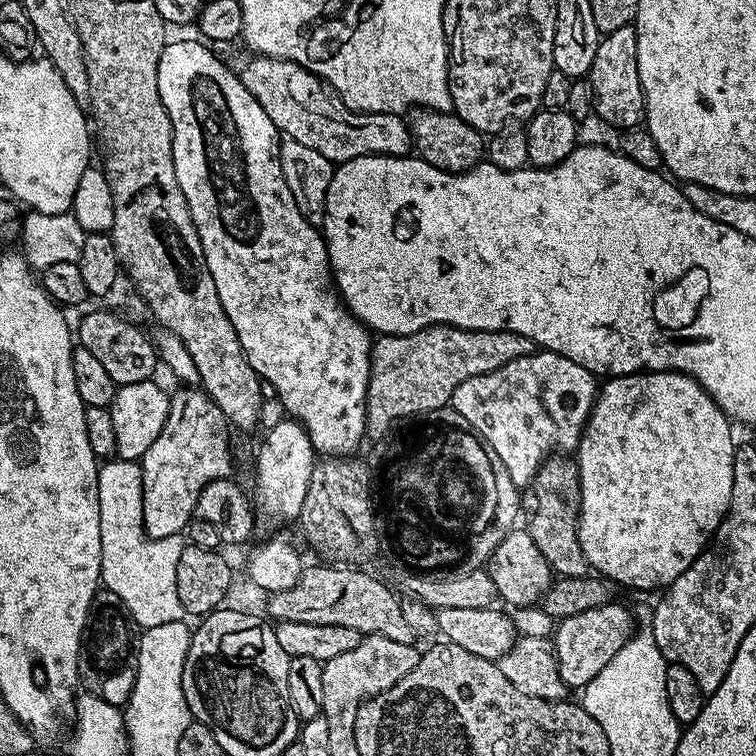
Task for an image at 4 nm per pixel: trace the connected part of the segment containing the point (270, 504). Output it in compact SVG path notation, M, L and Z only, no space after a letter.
M291 418L280 421L264 437L260 453L256 456L258 488L256 496L254 492L254 500L259 515L268 520L299 521L302 502L306 502L306 490L310 487L310 474L318 462L318 453L312 448L306 430Z

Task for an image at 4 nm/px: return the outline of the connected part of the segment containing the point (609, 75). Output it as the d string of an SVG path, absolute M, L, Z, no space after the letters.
M632 24L622 26L622 30L609 32L601 39L598 54L594 54L590 79L597 117L600 115L615 130L634 128L645 123L644 91L638 74L638 38Z

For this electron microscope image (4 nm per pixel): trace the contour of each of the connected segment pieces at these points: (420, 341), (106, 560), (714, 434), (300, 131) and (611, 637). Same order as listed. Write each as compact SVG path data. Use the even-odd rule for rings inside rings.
M435 324L405 336L380 336L372 346L372 365L366 394L366 432L384 438L393 426L426 412L449 407L454 390L466 378L490 374L514 358L533 355L536 343L522 334L502 330L462 330Z
M112 458L99 465L98 506L102 530L100 578L103 587L122 598L132 616L132 623L141 629L185 619L182 602L178 602L176 579L178 558L182 558L186 540L183 535L165 540L148 539L144 532L142 469L137 461Z
M643 371L635 372L632 376L613 376L605 379L603 383L599 385L596 393L596 401L592 403L592 413L588 416L588 424L585 426L583 434L580 435L580 447L577 448L574 453L576 466L580 469L580 521L578 522L578 542L582 546L582 554L586 554L589 569L595 570L599 575L603 576L605 580L613 580L617 586L624 587L625 584L628 588L657 588L657 590L660 590L669 584L673 584L673 582L700 557L701 552L708 547L712 535L716 533L716 528L724 521L724 515L728 513L730 498L732 497L732 487L734 486L734 454L738 447L737 441L732 441L732 427L734 427L734 424L730 417L716 405L714 398L710 398L710 394L706 389L692 376L684 376L680 372Z
M255 54L247 58L249 60L238 68L240 81L250 94L254 94L258 106L266 110L277 133L294 142L302 142L302 146L311 146L333 165L363 156L406 156L413 151L409 125L403 124L397 113L356 112L348 108L340 93L319 76L294 62Z
M620 602L603 604L594 610L585 610L583 614L570 614L570 618L559 621L551 641L565 689L584 689L602 670L602 666L606 666L606 662L610 662L610 658L626 646L633 631L632 616Z

